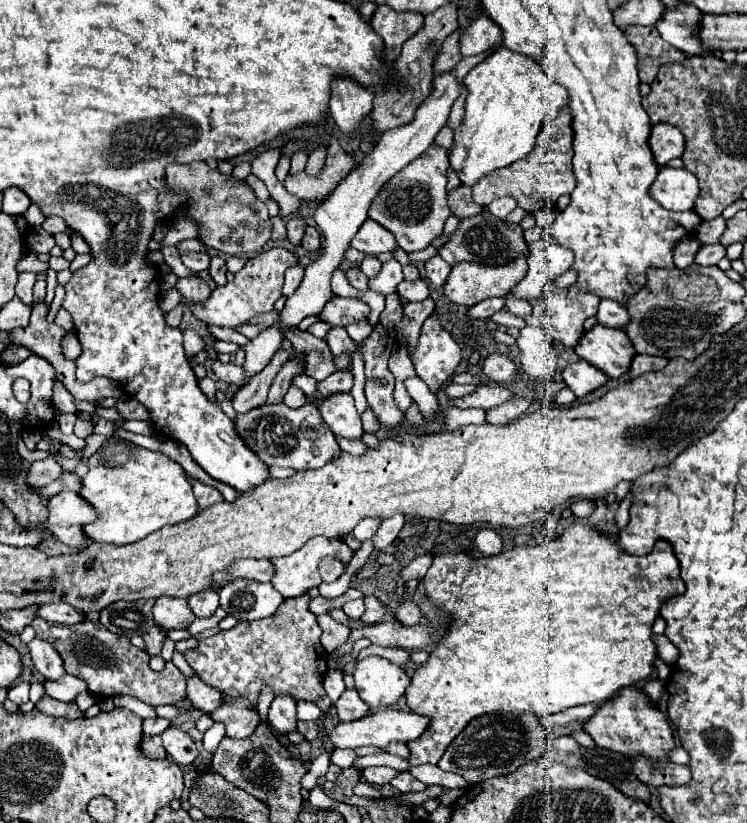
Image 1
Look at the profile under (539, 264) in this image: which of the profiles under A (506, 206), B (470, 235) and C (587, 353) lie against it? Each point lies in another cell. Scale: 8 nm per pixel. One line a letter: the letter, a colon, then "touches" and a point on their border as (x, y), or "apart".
A: apart
B: touches (527, 248)
C: apart

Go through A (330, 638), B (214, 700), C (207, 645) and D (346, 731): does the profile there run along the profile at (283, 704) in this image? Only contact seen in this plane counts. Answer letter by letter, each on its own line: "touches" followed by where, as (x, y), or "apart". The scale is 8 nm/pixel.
A: apart
B: apart
C: touches (288, 694)
D: apart

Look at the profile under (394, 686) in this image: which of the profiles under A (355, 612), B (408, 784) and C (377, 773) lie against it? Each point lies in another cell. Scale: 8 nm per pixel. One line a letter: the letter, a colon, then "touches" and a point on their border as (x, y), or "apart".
A: apart
B: apart
C: apart

